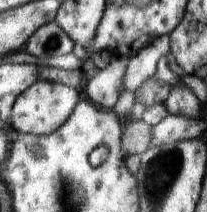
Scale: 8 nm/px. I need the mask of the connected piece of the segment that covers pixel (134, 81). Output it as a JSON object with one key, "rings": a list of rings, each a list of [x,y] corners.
{"rings":[[[169,35],[160,36],[153,40],[149,46],[144,46],[129,62],[123,74],[121,92],[134,92],[145,82],[152,78],[157,69],[157,62],[170,51]]]}

